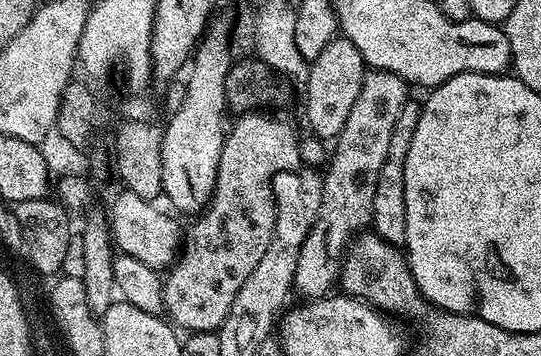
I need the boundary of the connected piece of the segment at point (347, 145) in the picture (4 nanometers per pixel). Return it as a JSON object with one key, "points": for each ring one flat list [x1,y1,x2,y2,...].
{"points":[[366,71,365,81,359,90,359,98,355,98,355,107,351,109,347,122,343,122,343,130,337,135,331,148,331,159,328,161,329,172,324,173,323,202,319,206,317,221,313,223,312,230,303,242,303,250,299,250,299,266,295,266,293,286,296,295,301,295,301,298,306,301,320,300,338,287,341,278,341,262,349,245,358,234,364,233,370,227,375,202,375,182,379,182,379,170,383,166,383,158,387,158,387,146,391,142,395,122,399,122,399,113,410,98,410,85,394,72]]}

